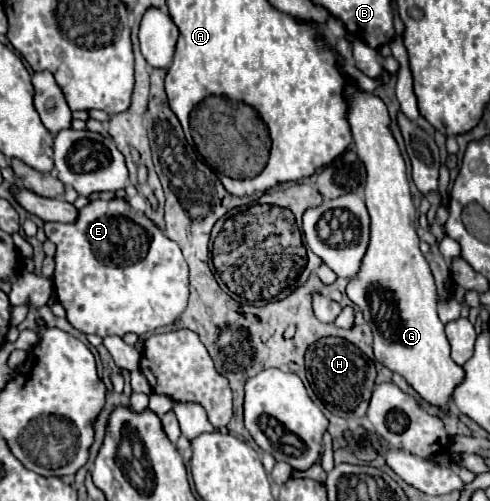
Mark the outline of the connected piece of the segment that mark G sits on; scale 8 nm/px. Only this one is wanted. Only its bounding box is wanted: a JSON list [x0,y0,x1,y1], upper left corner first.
[345,86,463,408]

